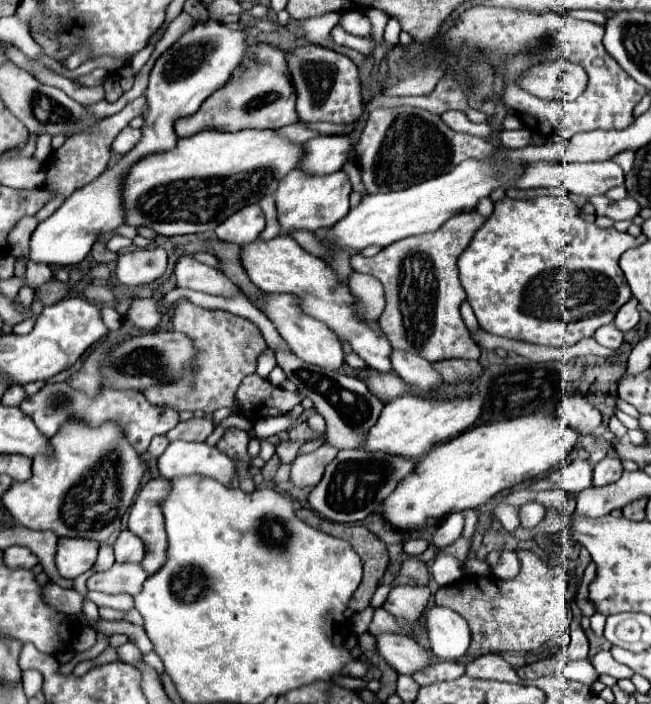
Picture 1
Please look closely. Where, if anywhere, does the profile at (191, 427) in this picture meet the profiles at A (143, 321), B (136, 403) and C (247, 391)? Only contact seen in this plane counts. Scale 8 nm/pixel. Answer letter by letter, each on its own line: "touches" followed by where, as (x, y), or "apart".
A: apart
B: touches (172, 427)
C: apart

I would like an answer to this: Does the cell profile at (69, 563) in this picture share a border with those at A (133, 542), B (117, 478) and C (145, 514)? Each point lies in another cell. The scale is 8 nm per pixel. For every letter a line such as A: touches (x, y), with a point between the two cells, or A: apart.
A: apart
B: touches (80, 537)
C: apart

